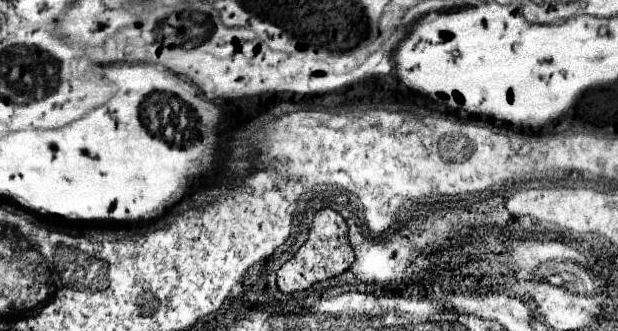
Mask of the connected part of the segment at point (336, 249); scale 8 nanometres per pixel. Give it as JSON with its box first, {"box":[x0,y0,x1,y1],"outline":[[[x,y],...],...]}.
{"box":[278,208,354,292],"outline":[[[324,208],[314,216],[308,240],[302,244],[302,248],[278,270],[278,288],[280,292],[298,292],[304,288],[310,288],[314,282],[332,278],[348,270],[354,262],[354,252],[348,242],[348,230],[344,218],[332,210]]]}

